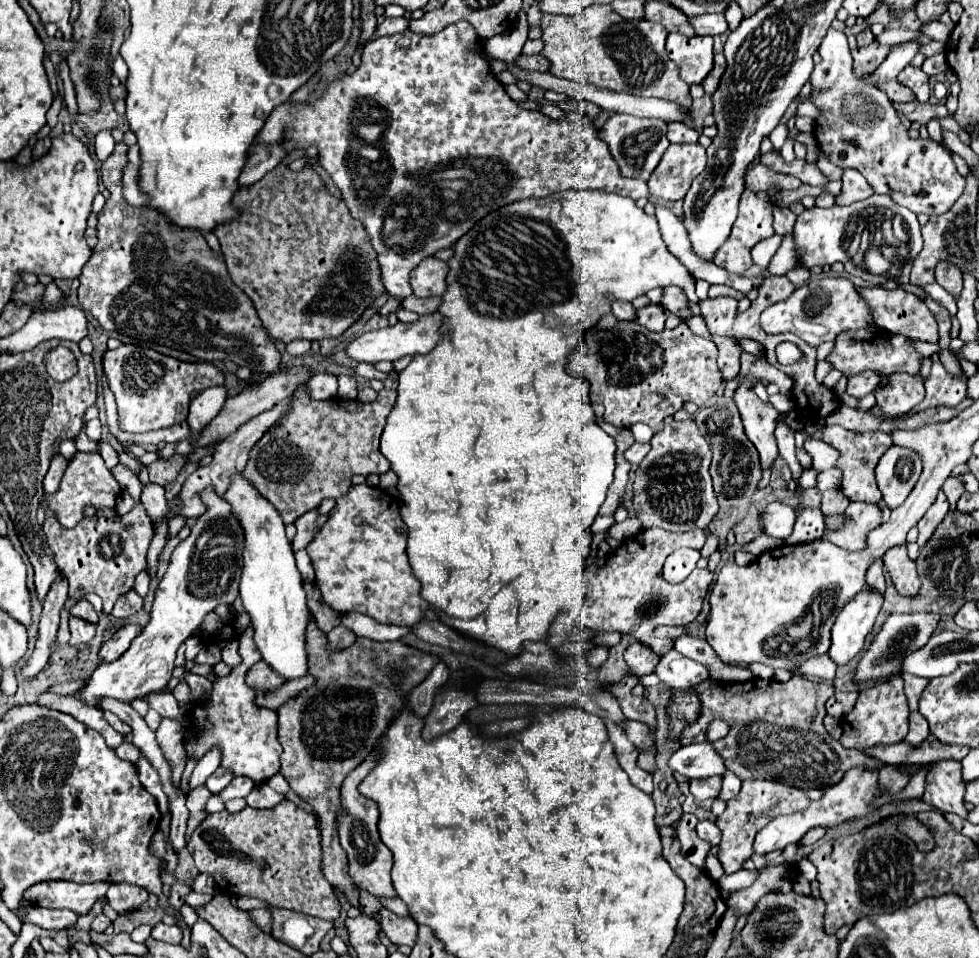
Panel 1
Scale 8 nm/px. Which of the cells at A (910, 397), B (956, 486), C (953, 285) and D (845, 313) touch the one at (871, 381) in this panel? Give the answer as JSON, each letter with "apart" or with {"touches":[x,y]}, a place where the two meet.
{"A":{"touches":[878,385]},"B":"apart","C":"apart","D":"apart"}

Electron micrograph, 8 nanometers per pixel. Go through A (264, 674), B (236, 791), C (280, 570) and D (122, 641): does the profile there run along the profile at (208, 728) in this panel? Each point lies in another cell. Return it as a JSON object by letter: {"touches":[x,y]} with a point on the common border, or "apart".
{"A":{"touches":[245,674]},"B":{"touches":[248,777]},"C":{"touches":[255,642]},"D":"apart"}

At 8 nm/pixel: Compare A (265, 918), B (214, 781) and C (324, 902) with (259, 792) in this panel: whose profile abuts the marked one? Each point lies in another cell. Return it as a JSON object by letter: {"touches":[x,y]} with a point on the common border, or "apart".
{"A":"apart","B":"apart","C":{"touches":[266,807]}}

